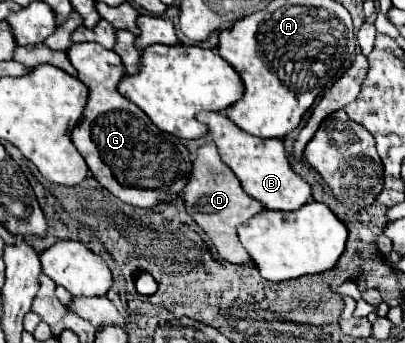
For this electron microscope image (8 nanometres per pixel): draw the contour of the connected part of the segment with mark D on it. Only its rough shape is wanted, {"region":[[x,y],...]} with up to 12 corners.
{"region":[[196,150],[182,190],[186,212],[222,260],[246,264],[236,226],[262,206],[218,158]]}

